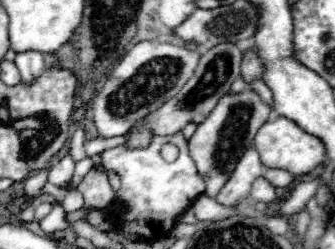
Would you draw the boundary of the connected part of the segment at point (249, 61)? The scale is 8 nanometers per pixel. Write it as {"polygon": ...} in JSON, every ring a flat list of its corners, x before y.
{"polygon":[[255,48,243,50,243,60,241,60,241,78,251,84,261,78,261,60,257,58]]}

